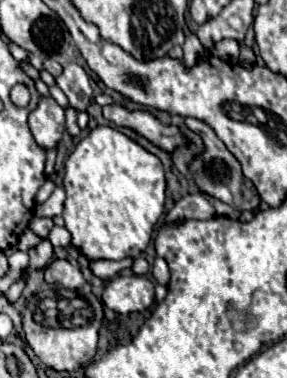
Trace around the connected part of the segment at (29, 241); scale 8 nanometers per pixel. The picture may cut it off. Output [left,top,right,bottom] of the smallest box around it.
[17,230,42,250]

